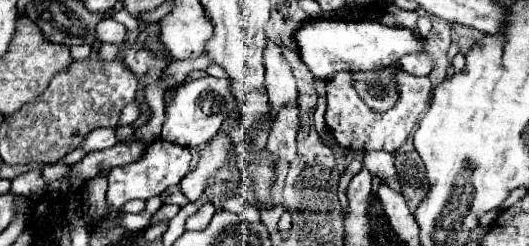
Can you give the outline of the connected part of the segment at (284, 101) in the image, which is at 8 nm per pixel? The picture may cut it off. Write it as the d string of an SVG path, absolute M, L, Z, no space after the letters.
M266 40L264 48L264 66L266 66L266 88L270 96L270 110L272 118L278 118L278 112L288 104L298 102L298 88L292 68L282 56L282 50Z

